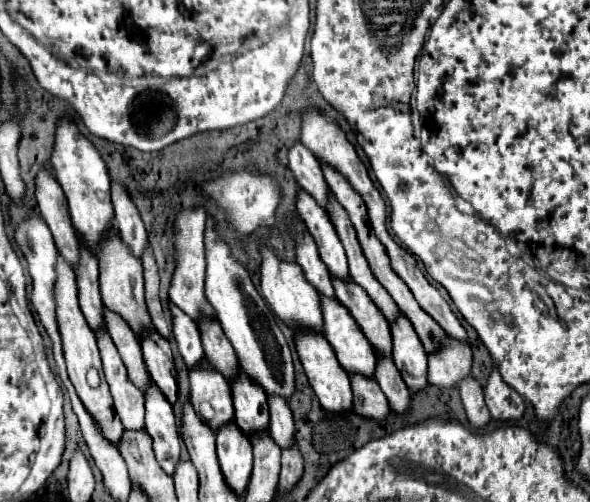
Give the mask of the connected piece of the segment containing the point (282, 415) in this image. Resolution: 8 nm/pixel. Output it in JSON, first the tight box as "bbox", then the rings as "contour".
{"bbox":[268,397,296,449],"contour":[[[268,397],[268,405],[270,405],[270,437],[276,441],[276,445],[280,445],[280,449],[288,449],[288,445],[296,443],[292,411],[282,397]]]}

